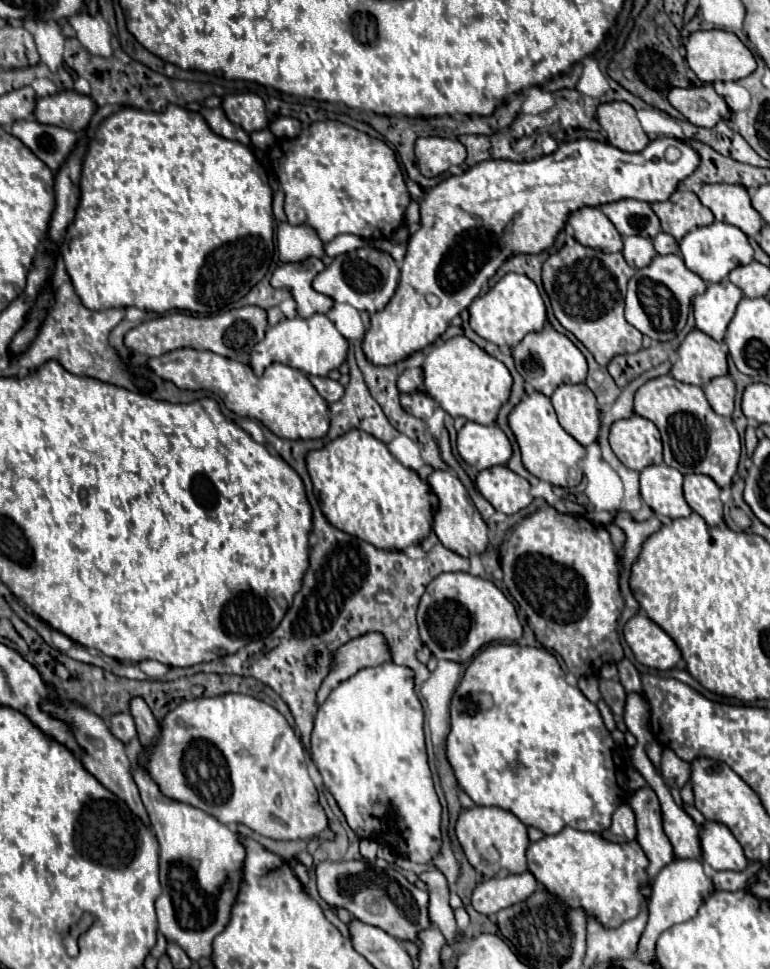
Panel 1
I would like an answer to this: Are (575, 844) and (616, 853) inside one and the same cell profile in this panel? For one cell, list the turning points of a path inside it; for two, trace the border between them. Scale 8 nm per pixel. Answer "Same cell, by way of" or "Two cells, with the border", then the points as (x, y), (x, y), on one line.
Same cell, by way of (596, 846)

